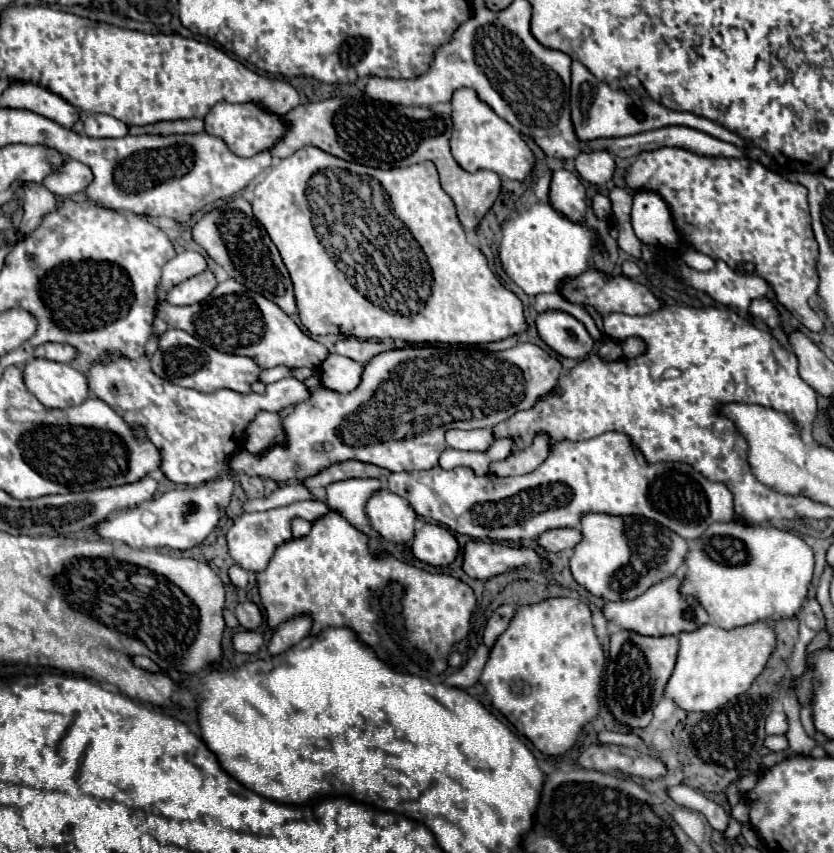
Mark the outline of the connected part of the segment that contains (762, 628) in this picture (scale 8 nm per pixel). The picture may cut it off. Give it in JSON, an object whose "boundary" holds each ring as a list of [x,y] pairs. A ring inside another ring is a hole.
{"boundary":[[[756,622],[734,630],[722,630],[706,624],[694,632],[680,634],[678,640],[678,660],[666,684],[664,696],[686,712],[712,712],[750,688],[774,650],[776,634],[766,622]]]}

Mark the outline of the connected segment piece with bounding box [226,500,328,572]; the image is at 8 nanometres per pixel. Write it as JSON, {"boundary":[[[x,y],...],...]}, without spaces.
{"boundary":[[[302,500],[302,502],[294,502],[290,506],[284,508],[272,508],[266,512],[252,512],[252,514],[240,514],[234,518],[234,524],[230,526],[228,534],[226,534],[226,544],[228,544],[228,552],[234,558],[236,564],[240,564],[242,568],[250,570],[250,572],[258,572],[260,568],[266,568],[270,556],[274,554],[274,550],[284,544],[284,540],[292,538],[290,532],[290,522],[292,518],[300,516],[308,522],[318,520],[320,516],[324,516],[328,512],[328,506],[324,502],[316,502],[316,500]]]}

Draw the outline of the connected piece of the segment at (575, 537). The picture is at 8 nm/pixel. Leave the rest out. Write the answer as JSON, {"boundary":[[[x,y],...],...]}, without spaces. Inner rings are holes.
{"boundary":[[[556,528],[556,530],[546,530],[538,542],[542,548],[550,552],[562,552],[562,550],[572,550],[578,542],[582,540],[582,532],[576,528]]]}

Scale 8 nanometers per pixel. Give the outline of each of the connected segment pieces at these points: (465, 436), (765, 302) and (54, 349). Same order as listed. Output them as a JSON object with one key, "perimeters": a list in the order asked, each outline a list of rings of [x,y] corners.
{"perimeters":[[[[492,428],[482,430],[450,430],[446,432],[448,446],[456,450],[474,450],[474,452],[486,452],[494,444]]],[[[762,296],[762,298],[756,298],[750,302],[750,308],[748,308],[748,314],[750,314],[750,322],[754,324],[756,320],[764,322],[768,328],[780,328],[782,326],[782,318],[780,318],[780,310],[776,308],[776,304]]],[[[42,344],[34,350],[34,356],[36,358],[48,358],[48,360],[54,360],[54,362],[72,362],[74,356],[76,356],[76,350],[70,348],[68,344]]]]}

